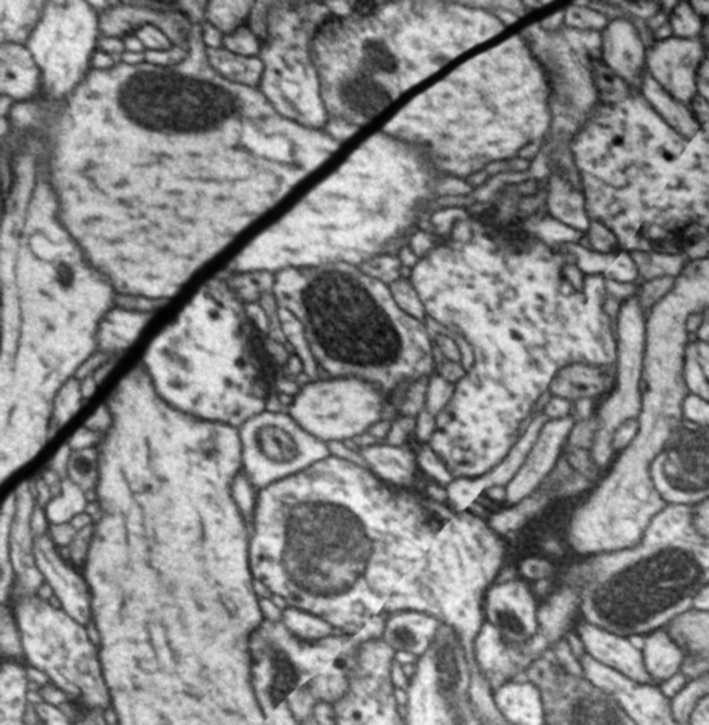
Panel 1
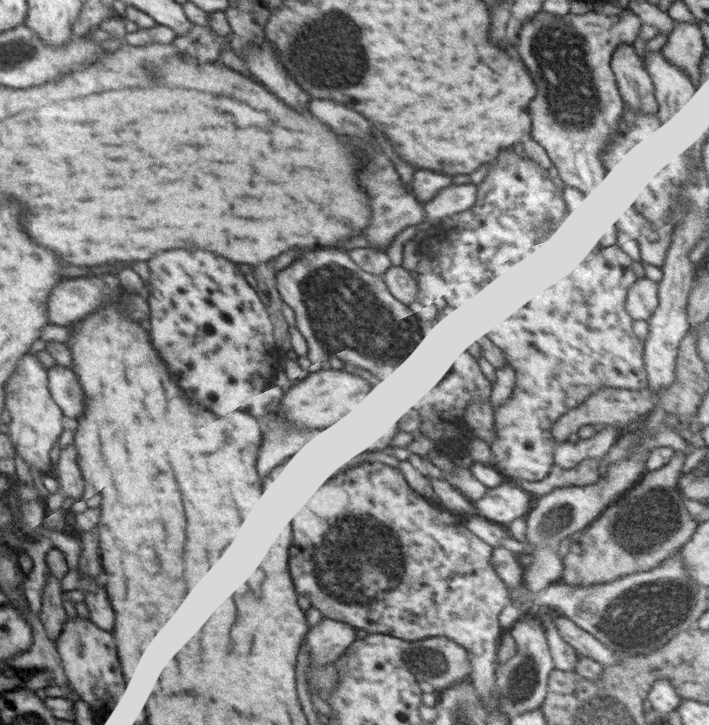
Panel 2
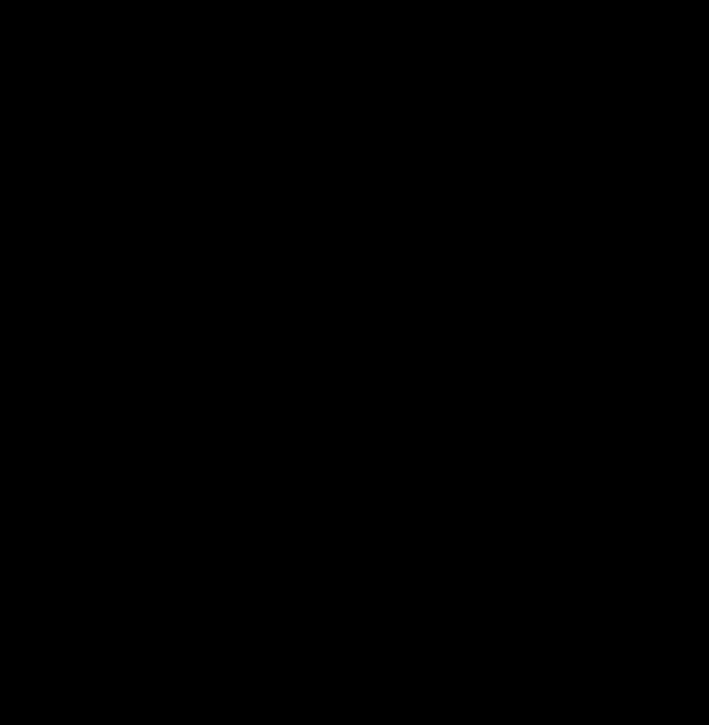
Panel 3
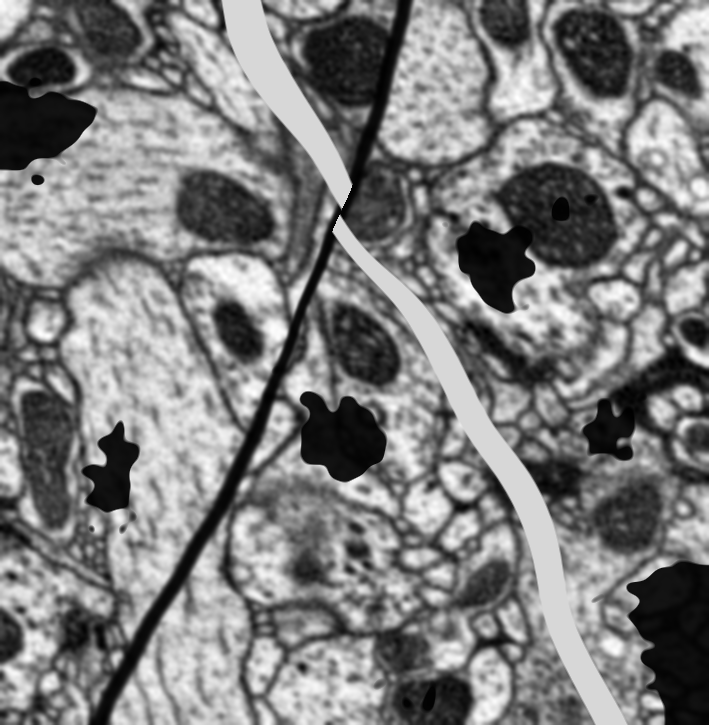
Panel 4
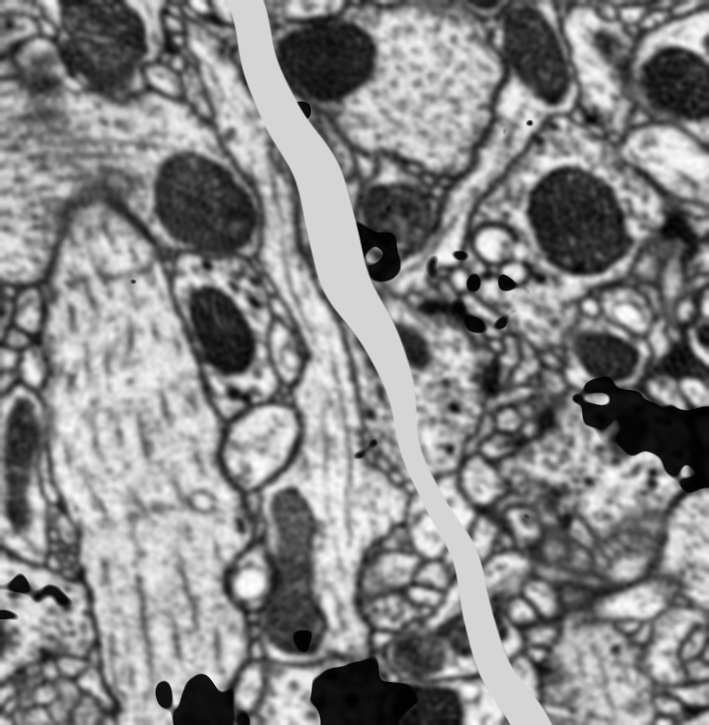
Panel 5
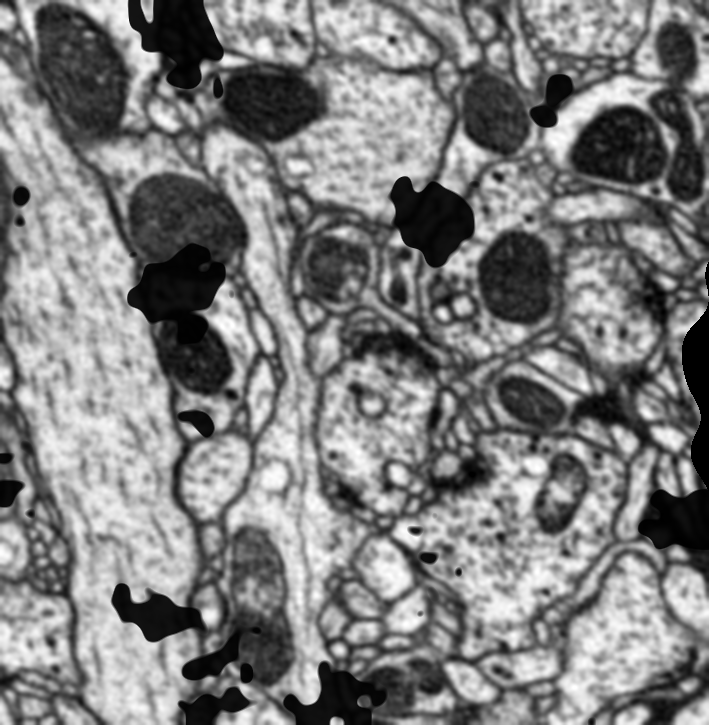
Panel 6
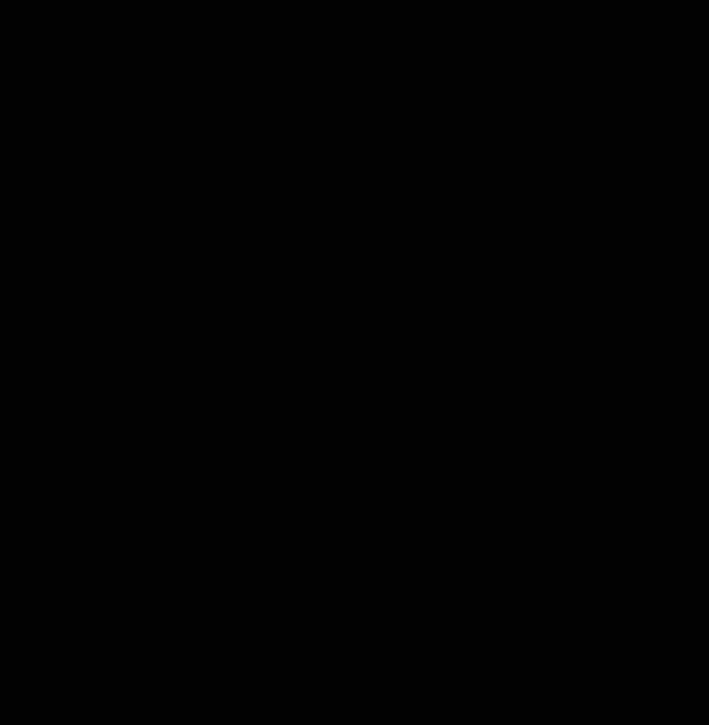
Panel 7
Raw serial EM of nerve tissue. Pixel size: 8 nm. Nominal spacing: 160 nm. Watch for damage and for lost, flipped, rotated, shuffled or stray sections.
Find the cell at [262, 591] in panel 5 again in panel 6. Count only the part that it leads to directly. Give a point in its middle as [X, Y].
[207, 609]

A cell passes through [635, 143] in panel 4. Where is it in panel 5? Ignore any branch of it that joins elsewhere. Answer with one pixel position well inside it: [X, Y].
[675, 160]

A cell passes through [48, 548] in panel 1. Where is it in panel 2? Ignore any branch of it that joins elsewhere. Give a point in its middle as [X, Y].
[101, 613]

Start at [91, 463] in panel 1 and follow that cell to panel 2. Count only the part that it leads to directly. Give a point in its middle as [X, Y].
[70, 476]

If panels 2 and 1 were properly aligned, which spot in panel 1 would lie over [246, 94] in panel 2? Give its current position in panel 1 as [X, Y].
[274, 130]

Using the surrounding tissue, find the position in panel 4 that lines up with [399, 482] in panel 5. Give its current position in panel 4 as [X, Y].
[384, 479]

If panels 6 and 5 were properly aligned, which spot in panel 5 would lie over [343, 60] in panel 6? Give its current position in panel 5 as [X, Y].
[380, 19]

